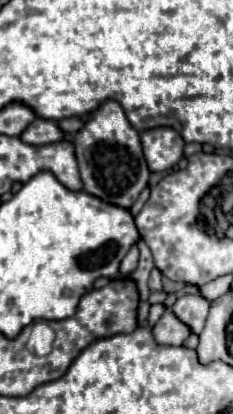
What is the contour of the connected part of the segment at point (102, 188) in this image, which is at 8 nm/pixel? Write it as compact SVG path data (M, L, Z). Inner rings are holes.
M106 100L100 104L100 108L86 120L84 128L74 134L74 146L84 190L104 202L130 208L148 184L150 170L142 154L140 134L128 122L122 106L116 100Z

